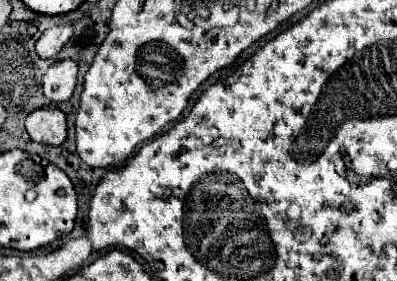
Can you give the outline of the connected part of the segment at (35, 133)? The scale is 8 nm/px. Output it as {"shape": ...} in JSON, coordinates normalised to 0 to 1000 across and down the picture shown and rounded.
{"shape":[[[113,374],[73,402],[63,423],[63,459],[78,502],[113,516],[154,516],[169,488],[164,402],[144,374]]]}

